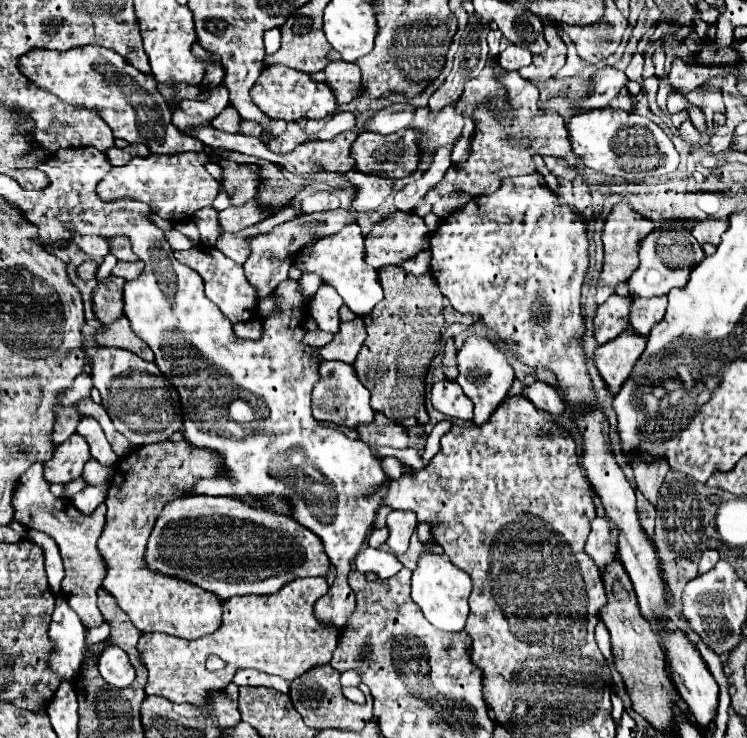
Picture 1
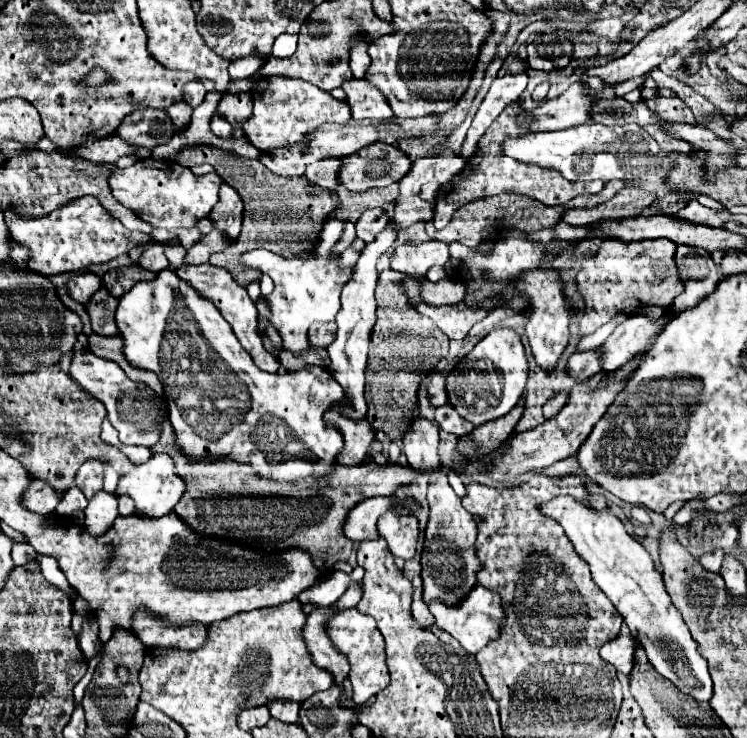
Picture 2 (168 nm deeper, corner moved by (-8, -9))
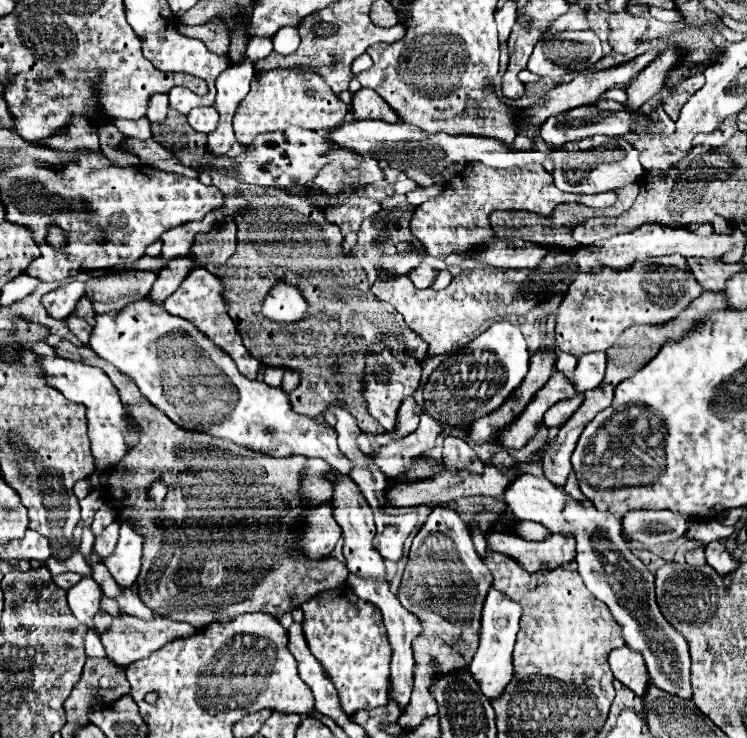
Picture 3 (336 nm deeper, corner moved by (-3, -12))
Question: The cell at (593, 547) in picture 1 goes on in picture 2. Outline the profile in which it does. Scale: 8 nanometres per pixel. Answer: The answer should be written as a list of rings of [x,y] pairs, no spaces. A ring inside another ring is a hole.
[[[567,495],[545,503],[543,513],[561,523],[577,553],[589,563],[591,575],[599,589],[617,607],[623,621],[631,629],[631,635],[645,647],[649,663],[655,667],[655,671],[669,679],[675,687],[681,687],[687,695],[695,697],[695,701],[709,703],[713,697],[713,681],[707,659],[699,655],[697,641],[691,637],[681,613],[671,603],[663,577],[655,569],[651,555],[625,531],[621,519],[605,511],[595,511],[593,507],[583,505]]]

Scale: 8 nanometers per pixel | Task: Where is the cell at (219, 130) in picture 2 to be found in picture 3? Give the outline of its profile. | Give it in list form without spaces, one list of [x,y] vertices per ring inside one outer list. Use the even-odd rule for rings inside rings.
[[[194,108],[188,114],[188,124],[198,132],[212,132],[218,124],[218,112],[214,108]]]

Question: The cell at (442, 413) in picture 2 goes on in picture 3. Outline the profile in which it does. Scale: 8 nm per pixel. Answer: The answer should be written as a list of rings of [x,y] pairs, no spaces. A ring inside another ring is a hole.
[[[462,434],[460,436],[444,436],[444,446],[442,446],[442,460],[444,468],[454,472],[454,470],[468,470],[472,474],[482,474],[484,472],[484,462],[478,458],[474,448],[464,442]]]

